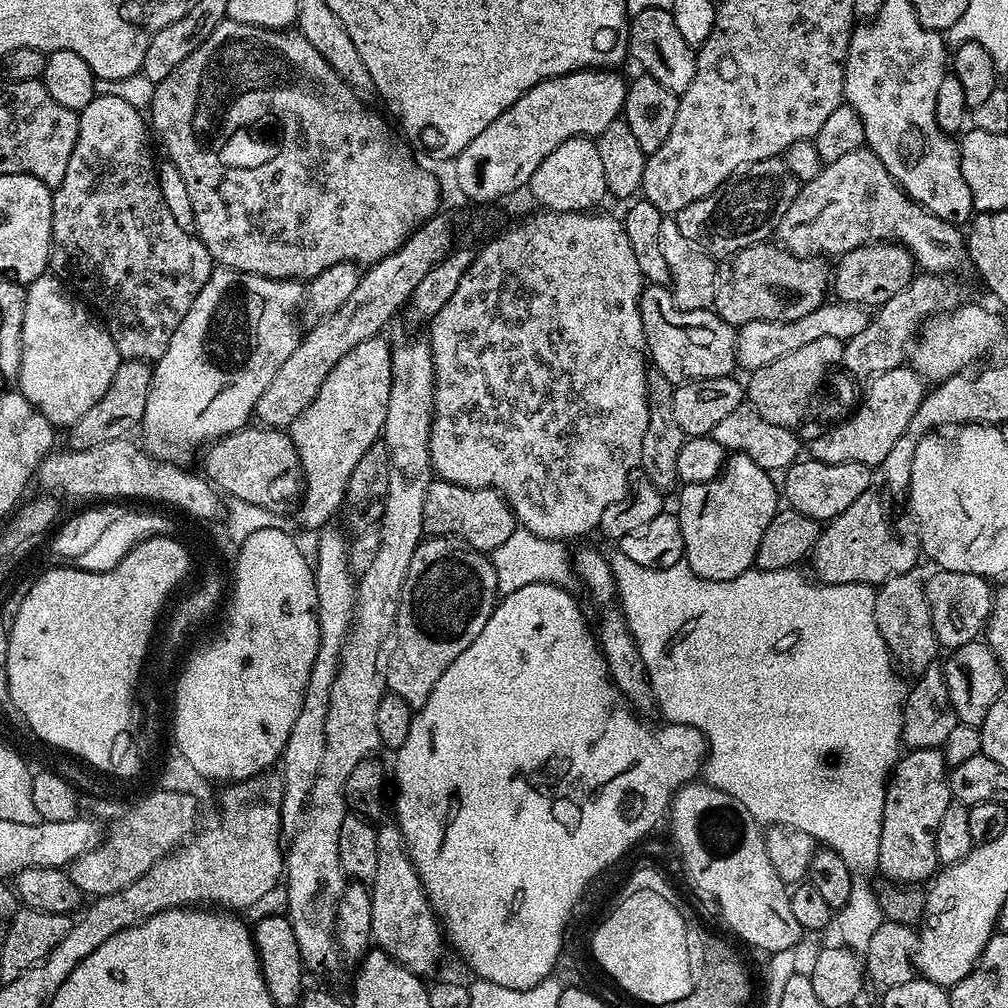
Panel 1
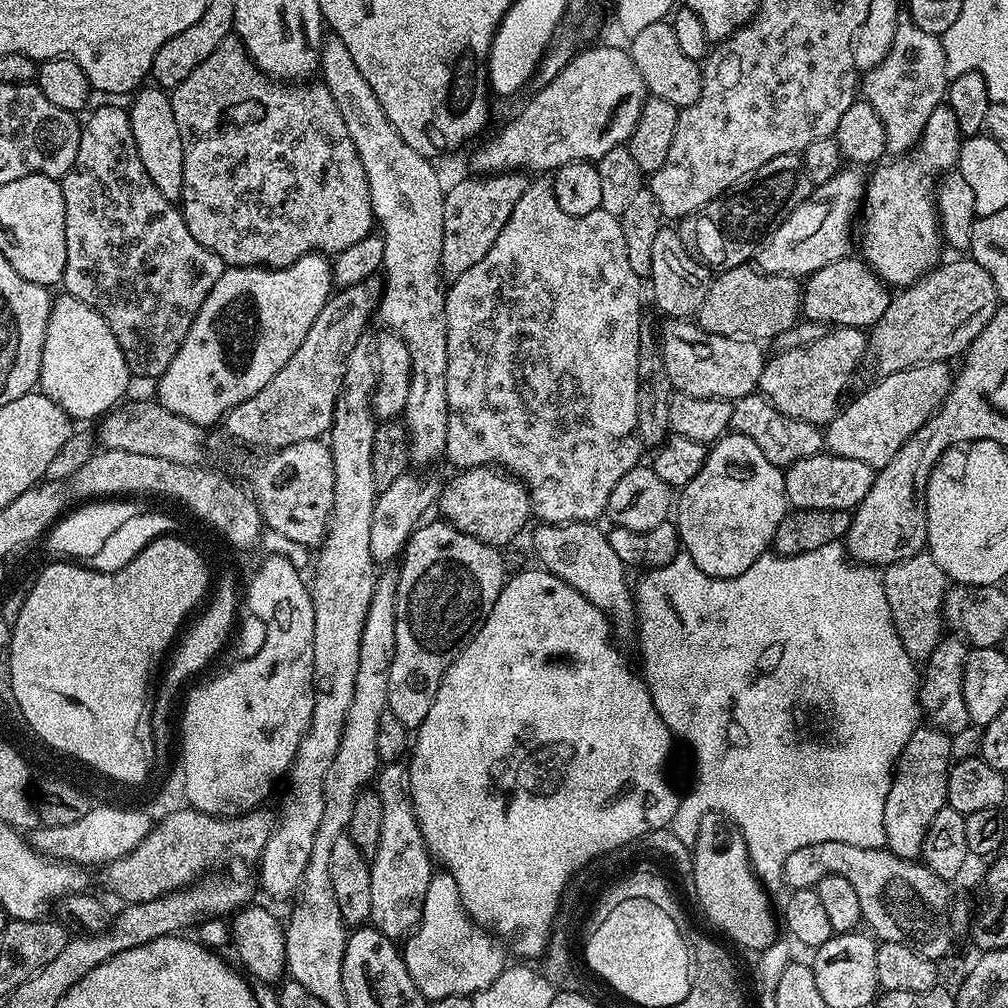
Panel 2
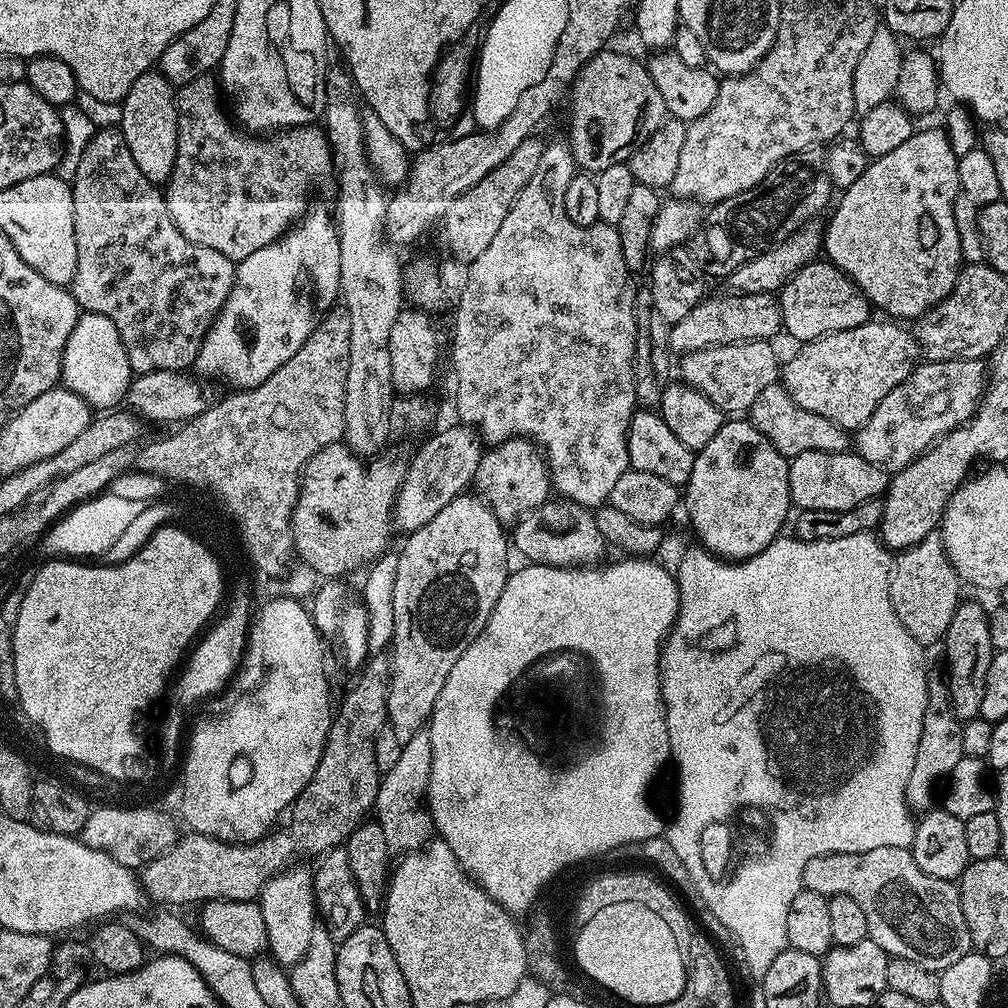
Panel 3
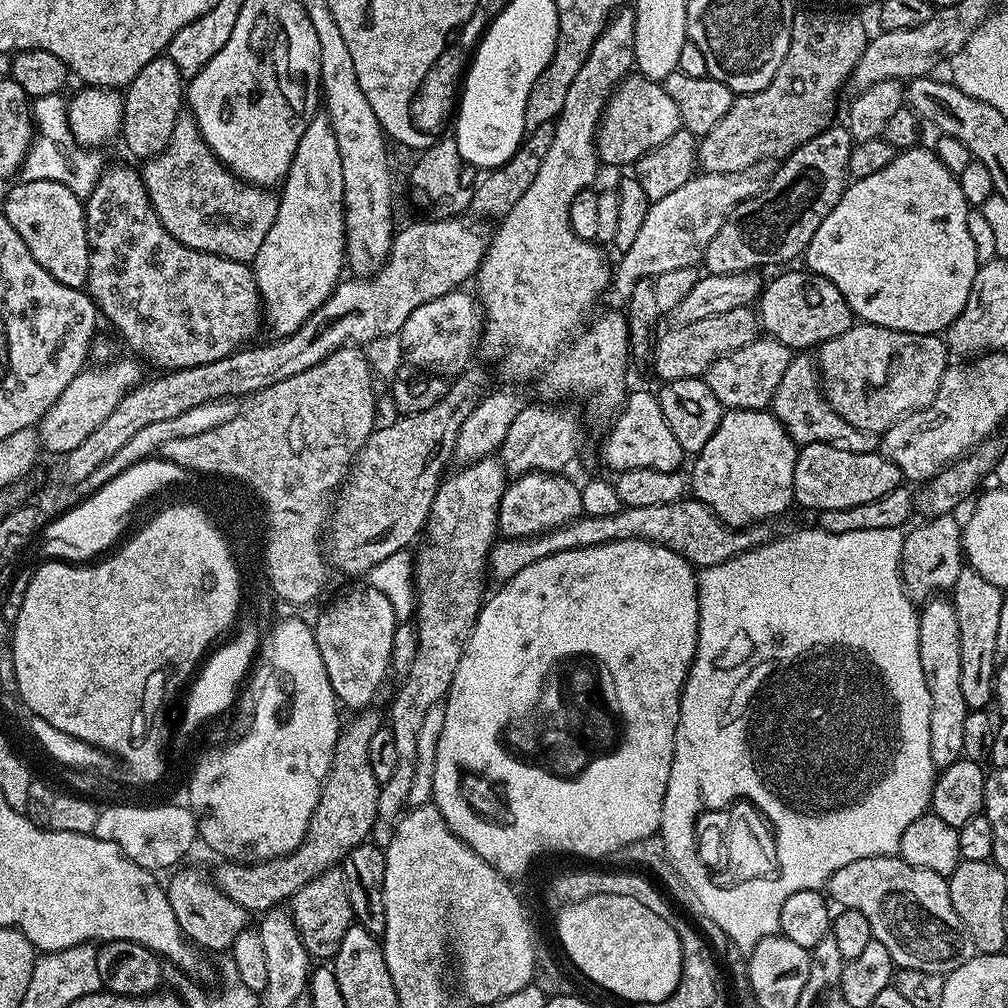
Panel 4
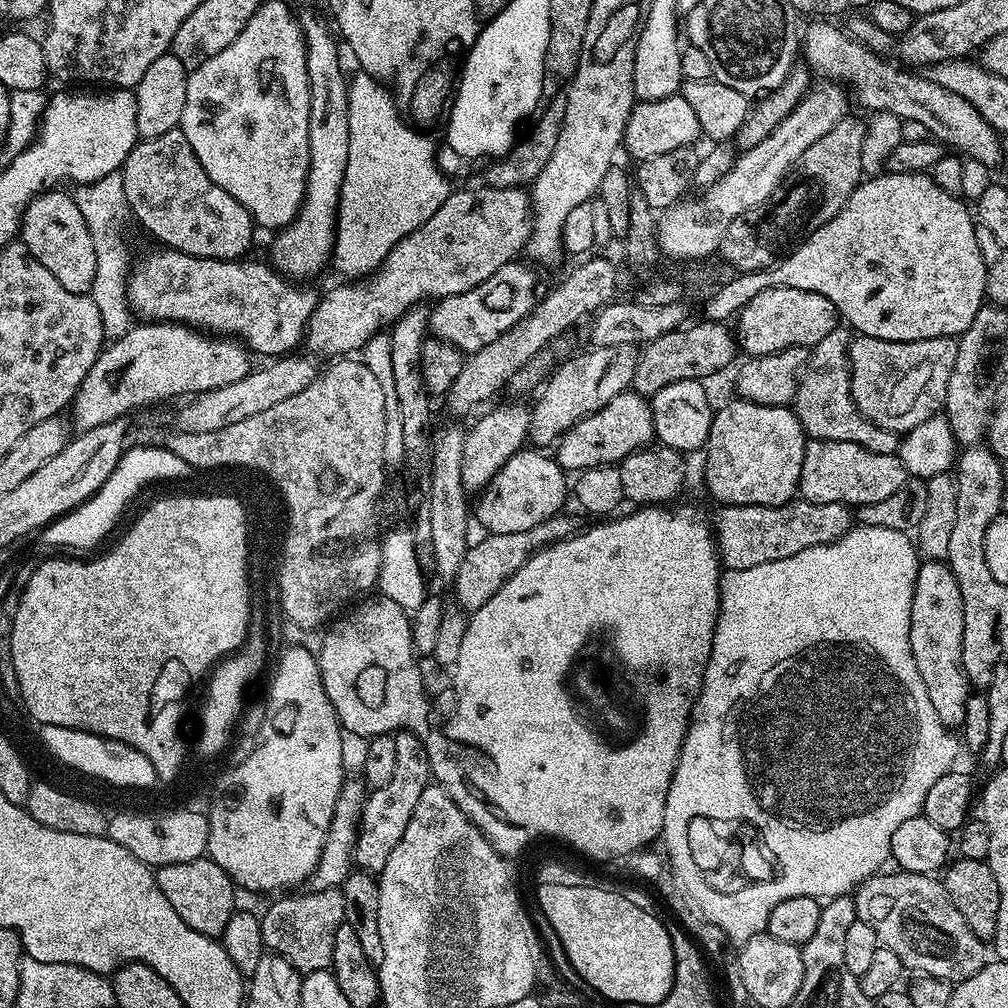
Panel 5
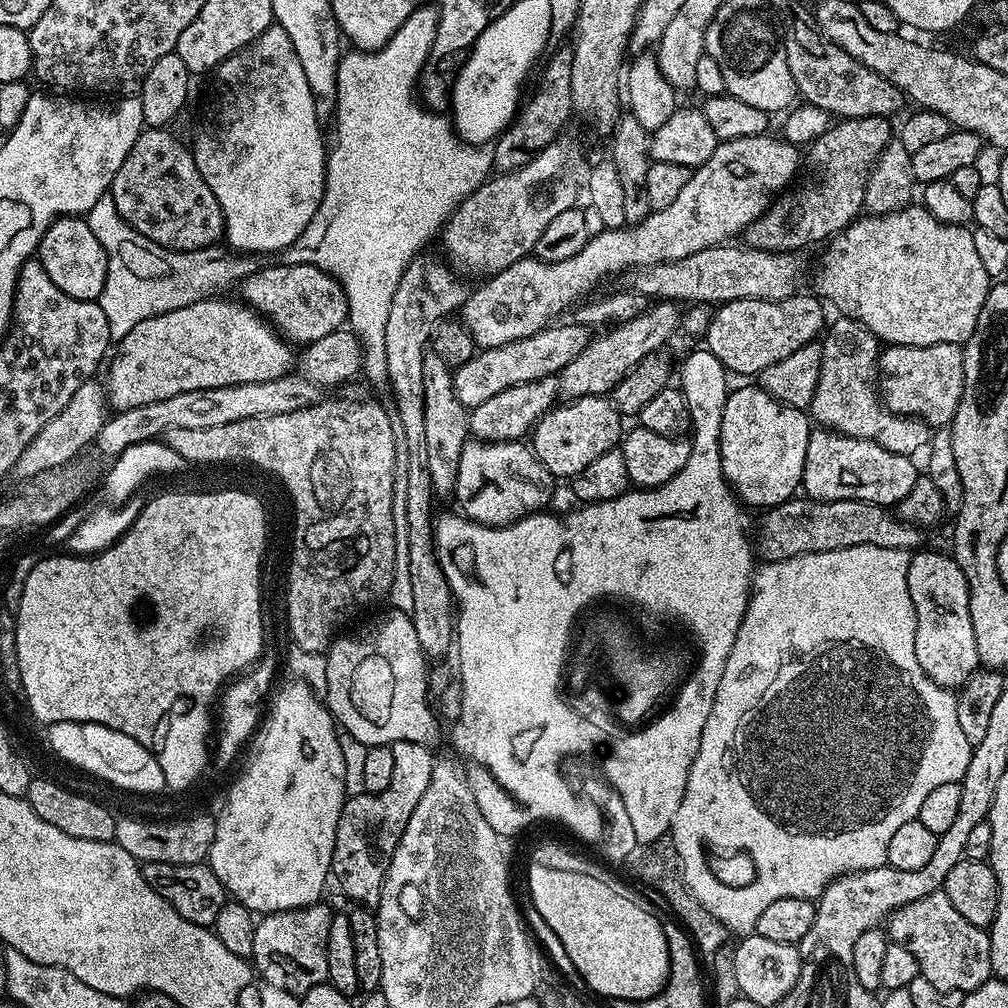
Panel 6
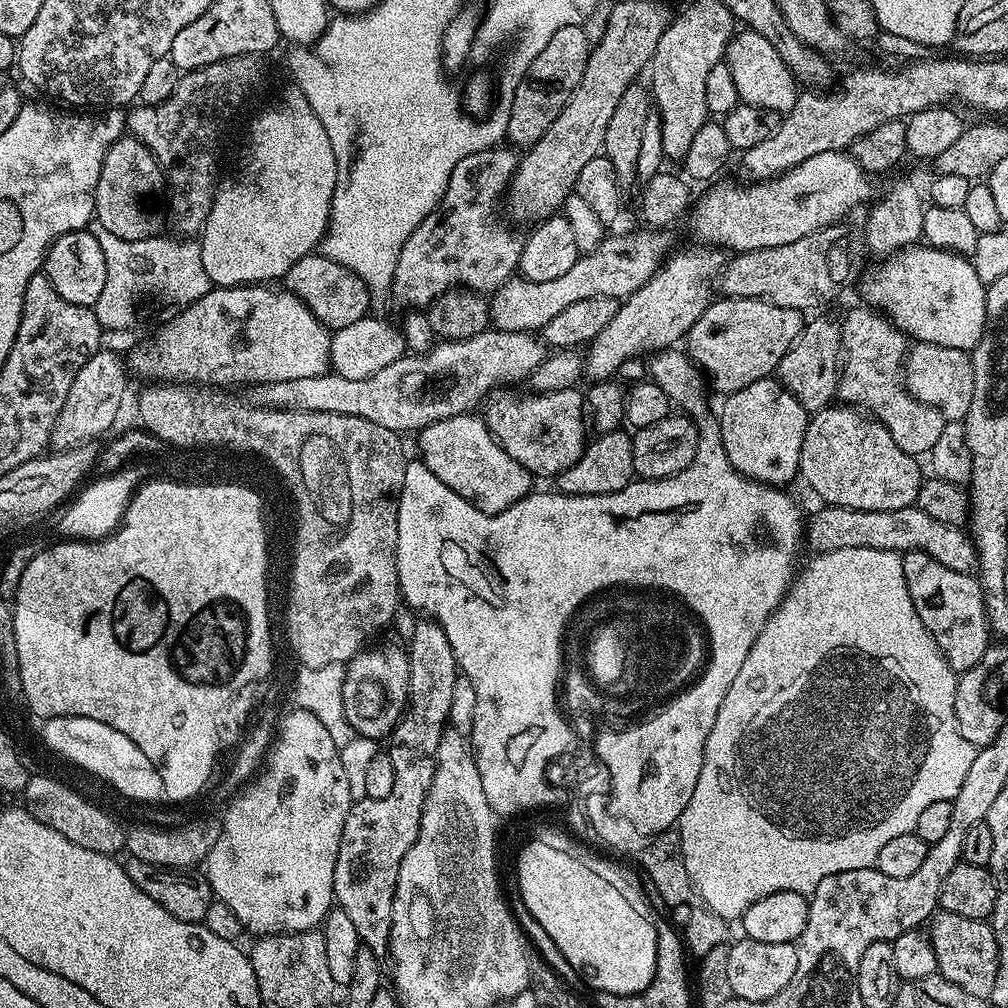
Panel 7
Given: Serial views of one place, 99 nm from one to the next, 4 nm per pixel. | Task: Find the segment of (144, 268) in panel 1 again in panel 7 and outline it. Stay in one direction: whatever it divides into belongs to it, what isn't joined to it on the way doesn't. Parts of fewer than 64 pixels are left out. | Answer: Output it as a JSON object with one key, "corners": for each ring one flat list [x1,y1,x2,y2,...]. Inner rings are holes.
{"corners":[[322,254,304,256,298,262,294,262,294,266,290,266,290,270,282,277,282,284,308,307,314,318,318,318,318,322,325,324,329,330,345,328,369,315,370,293,362,278,358,278,350,270,346,270,346,266]]}

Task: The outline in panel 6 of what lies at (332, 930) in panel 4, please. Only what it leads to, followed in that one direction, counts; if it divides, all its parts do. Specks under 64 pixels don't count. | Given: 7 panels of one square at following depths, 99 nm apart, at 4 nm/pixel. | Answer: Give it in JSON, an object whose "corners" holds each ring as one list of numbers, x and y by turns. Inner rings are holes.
{"corners":[[324,902,311,904,305,908,296,908,292,912,270,912,257,919,254,950,250,960,257,969,260,967,264,971,265,981,276,982,281,979,280,964,292,975,297,993,307,993,315,984,327,981,328,939,334,912,333,909,328,909,326,904]]}

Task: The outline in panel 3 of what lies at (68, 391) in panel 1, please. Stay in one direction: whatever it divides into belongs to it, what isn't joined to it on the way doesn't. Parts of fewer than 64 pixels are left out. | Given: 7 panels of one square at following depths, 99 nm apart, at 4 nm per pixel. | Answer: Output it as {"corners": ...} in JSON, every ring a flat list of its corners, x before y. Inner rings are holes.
{"corners":[[84,312,80,315,64,347,60,375,63,387,78,394,93,409,115,409,119,405,116,403,119,400,121,403,127,397,128,385,134,379,126,346,118,334,118,326,114,326,114,322,102,314]]}

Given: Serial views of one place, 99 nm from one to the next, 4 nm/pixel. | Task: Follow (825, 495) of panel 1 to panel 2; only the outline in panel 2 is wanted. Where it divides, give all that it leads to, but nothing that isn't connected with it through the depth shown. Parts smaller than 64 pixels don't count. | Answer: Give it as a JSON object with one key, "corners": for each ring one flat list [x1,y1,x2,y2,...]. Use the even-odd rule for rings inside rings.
{"corners":[[821,454,802,458,788,465,784,472,784,485,788,503,793,509,817,508,843,512,855,509,856,505,862,502,862,498,866,498,875,477,876,472,866,466,866,462,854,462,854,458]]}

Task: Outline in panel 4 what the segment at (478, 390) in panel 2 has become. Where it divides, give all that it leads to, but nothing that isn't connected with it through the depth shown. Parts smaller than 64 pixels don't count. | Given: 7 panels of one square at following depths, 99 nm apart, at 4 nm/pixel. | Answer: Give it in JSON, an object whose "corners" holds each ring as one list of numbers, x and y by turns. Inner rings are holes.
{"corners":[[625,6,613,15,608,24,602,30,602,34,598,38,598,42,594,42,594,50,590,50,590,58,586,58,586,62,582,62,582,70,578,70,578,75,574,78,574,82,570,86,569,92,566,94,566,103,562,105,559,116,556,117,554,123,554,142,550,142,550,146,546,150,546,158,542,158,542,167,539,168,538,174,534,174,534,182,530,182,530,186,526,190,526,194,522,194,522,198,518,198,518,202,514,202,512,209,502,217,499,221,500,229,495,229,491,235,488,245,488,253,484,256,484,261,480,263,480,270,476,273,475,283,480,283,480,292,478,291,478,303,482,309,482,335,478,345,479,351,484,352,484,356,488,360,500,360,500,372,505,376,505,381,516,382,512,380,540,380,540,392,545,401,556,402,559,396,568,396,573,392,576,396,585,396,588,404,600,416,611,417,623,405,629,391,628,385,628,348,630,349,628,321,623,315,620,316,619,311,608,310,605,316,600,316,592,325,589,326,588,332,576,332,576,327,584,320,584,315,591,310,596,304,596,299,603,297,610,287,613,269,610,267,610,260,604,257,605,250,599,243,591,240,583,240,578,238,578,234,574,234,574,230,570,226,570,202,574,202,574,198,582,190,592,188,596,180,596,164,598,165,598,157,596,155,596,132,600,128,600,117,604,114,604,107,608,104,608,99,616,91,621,80,629,75,634,68,634,22,636,21,636,13,631,7]]}

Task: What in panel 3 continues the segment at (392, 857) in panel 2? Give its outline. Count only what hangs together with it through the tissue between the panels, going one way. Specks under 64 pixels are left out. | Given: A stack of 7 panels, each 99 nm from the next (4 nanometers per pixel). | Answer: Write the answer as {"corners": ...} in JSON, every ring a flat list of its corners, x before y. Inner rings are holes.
{"corners":[[427,730,414,734,410,742,402,744,402,754,393,769,383,773,378,786,378,798,374,819,386,834,389,853,407,854,423,848,433,839,432,817,428,815,426,797,430,782,430,766,434,758,434,746]]}

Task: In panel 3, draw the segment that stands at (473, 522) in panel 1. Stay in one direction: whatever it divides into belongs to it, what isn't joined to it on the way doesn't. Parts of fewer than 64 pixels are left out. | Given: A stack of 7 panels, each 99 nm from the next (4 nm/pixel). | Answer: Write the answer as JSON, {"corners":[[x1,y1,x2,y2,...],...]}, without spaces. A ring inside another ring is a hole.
{"corners":[[517,438,493,444,483,453,474,481,475,495,487,502,501,524,514,526,527,512,550,499,548,462,531,440]]}

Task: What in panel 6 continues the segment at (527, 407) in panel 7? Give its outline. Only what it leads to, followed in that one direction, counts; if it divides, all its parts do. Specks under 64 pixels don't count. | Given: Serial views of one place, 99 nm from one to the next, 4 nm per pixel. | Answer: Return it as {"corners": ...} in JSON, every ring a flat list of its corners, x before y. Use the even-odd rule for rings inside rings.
{"corners":[[583,396,557,403,537,420,530,433,530,447,553,478,575,478,594,462,594,458,602,458,602,454,613,451,621,443,626,432,623,423,620,412,608,396]]}

